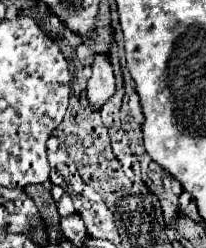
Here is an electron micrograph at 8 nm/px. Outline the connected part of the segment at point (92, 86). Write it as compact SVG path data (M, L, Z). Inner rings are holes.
M96 53L92 59L92 75L86 83L86 93L88 93L88 101L92 103L92 107L98 111L108 97L114 95L114 75L112 75L112 65L106 59L106 55Z

